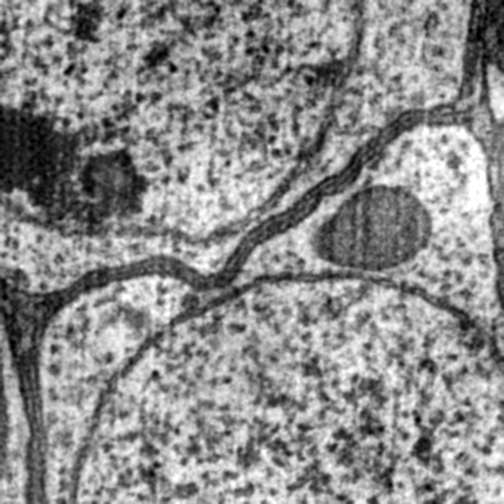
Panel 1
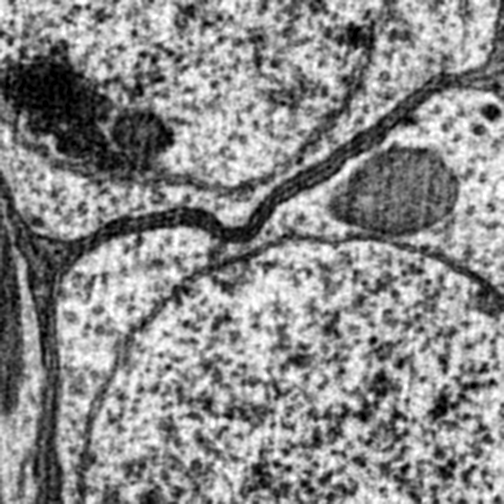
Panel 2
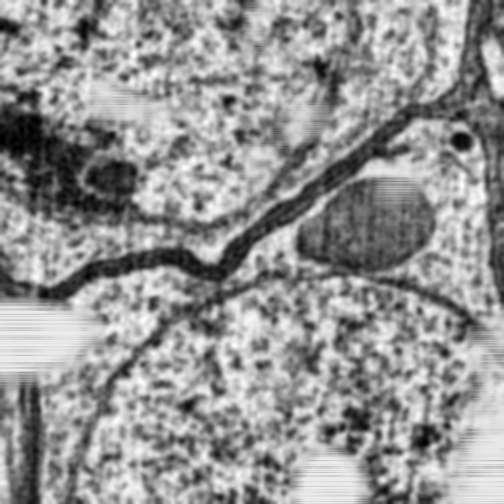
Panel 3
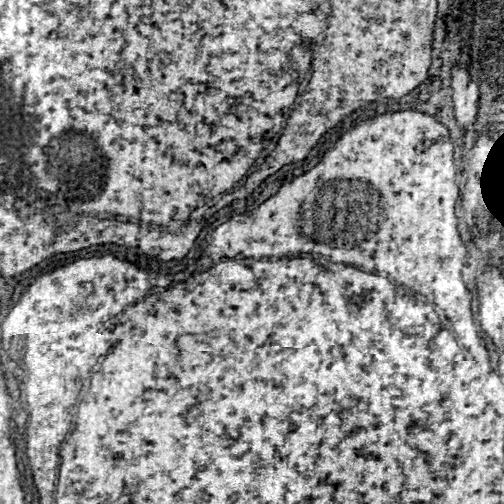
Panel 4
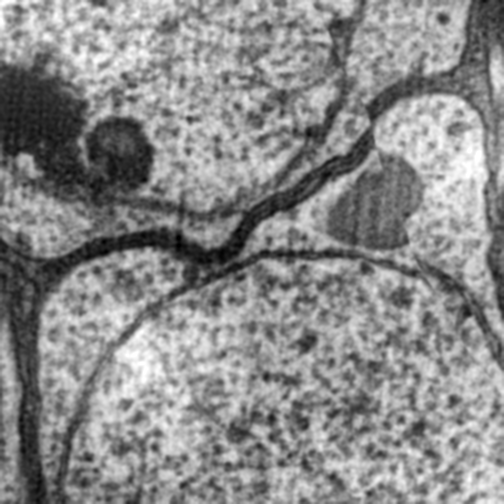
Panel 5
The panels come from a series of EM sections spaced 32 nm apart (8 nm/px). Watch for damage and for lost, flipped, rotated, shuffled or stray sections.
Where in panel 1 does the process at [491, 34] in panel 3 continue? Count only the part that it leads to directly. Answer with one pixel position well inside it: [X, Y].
[500, 90]

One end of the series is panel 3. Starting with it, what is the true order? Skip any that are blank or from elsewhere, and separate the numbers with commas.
3, 2, 1, 5, 4

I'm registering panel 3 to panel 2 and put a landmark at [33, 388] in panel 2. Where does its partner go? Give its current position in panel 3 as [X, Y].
[17, 436]

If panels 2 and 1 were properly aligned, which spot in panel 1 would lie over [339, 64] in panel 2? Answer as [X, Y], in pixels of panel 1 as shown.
[307, 104]

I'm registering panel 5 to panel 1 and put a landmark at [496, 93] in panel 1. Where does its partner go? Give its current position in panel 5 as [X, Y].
[496, 62]

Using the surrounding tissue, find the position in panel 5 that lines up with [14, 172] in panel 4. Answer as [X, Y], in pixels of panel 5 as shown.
[58, 159]

